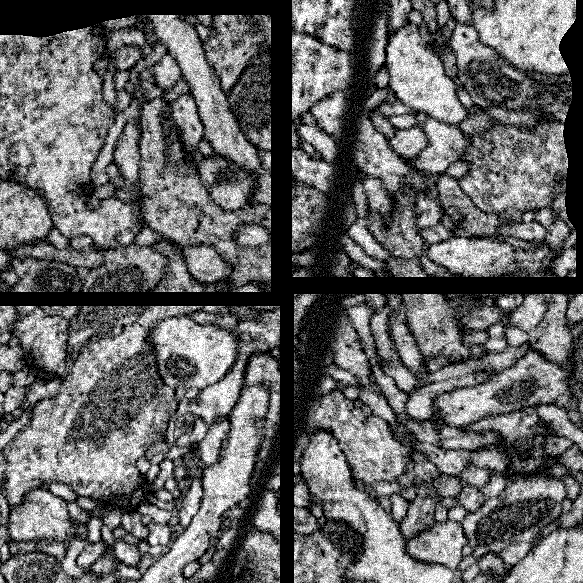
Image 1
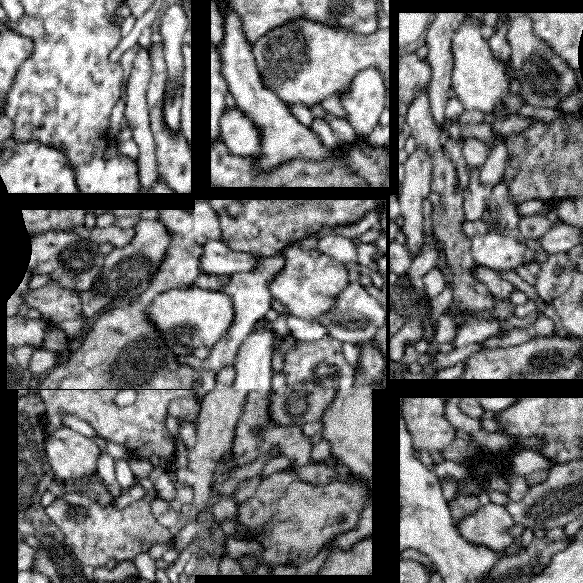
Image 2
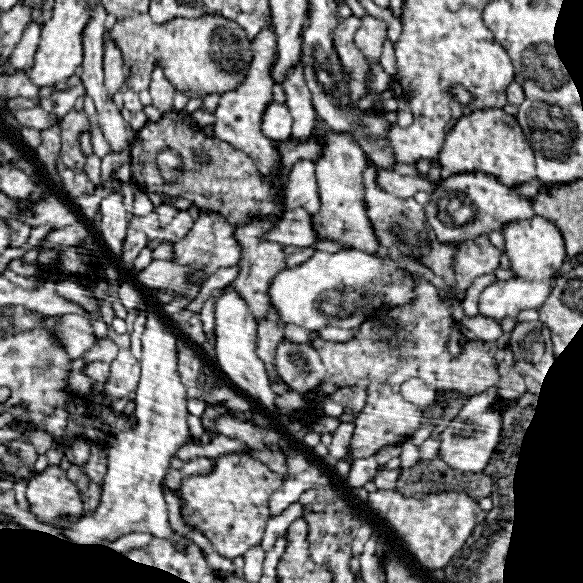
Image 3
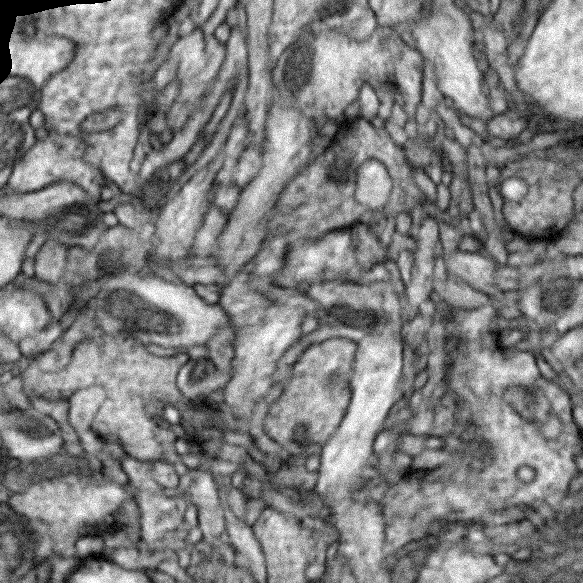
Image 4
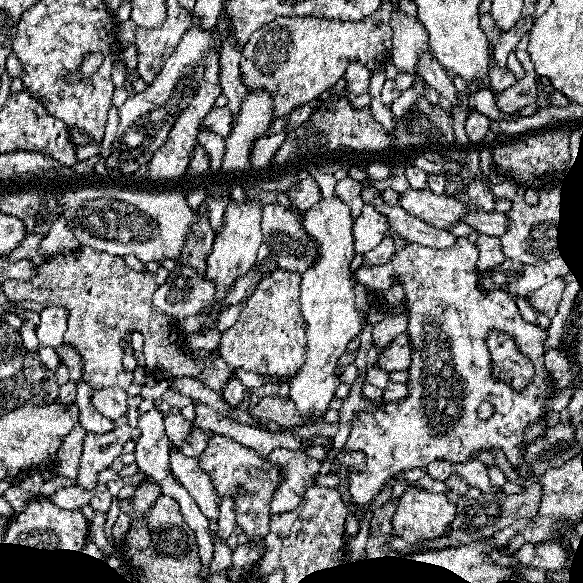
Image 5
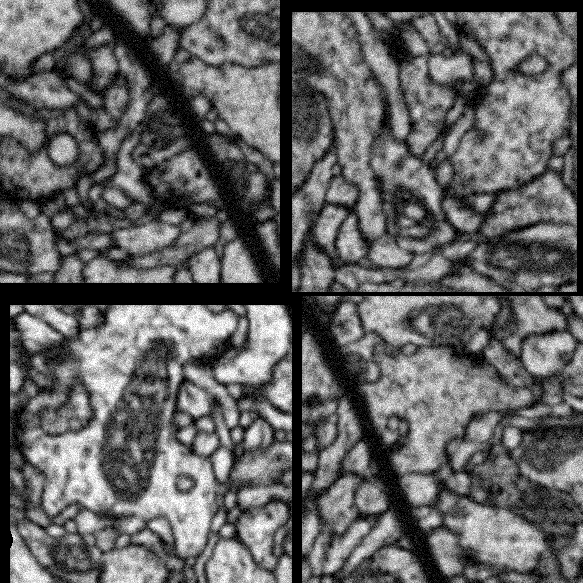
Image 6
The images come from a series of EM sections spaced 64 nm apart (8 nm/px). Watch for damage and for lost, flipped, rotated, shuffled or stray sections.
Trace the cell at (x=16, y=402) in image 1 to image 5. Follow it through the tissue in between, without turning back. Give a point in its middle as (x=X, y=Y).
(x=30, y=250)

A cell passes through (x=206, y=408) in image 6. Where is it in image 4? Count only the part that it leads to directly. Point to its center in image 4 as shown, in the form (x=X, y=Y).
(x=442, y=418)

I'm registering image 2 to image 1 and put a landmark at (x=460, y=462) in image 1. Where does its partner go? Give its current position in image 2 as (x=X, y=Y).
(x=508, y=444)

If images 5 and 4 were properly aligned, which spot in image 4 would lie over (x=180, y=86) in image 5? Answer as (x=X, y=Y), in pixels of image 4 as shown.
(x=203, y=134)

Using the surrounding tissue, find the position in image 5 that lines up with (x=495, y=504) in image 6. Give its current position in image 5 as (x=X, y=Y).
(x=38, y=401)

